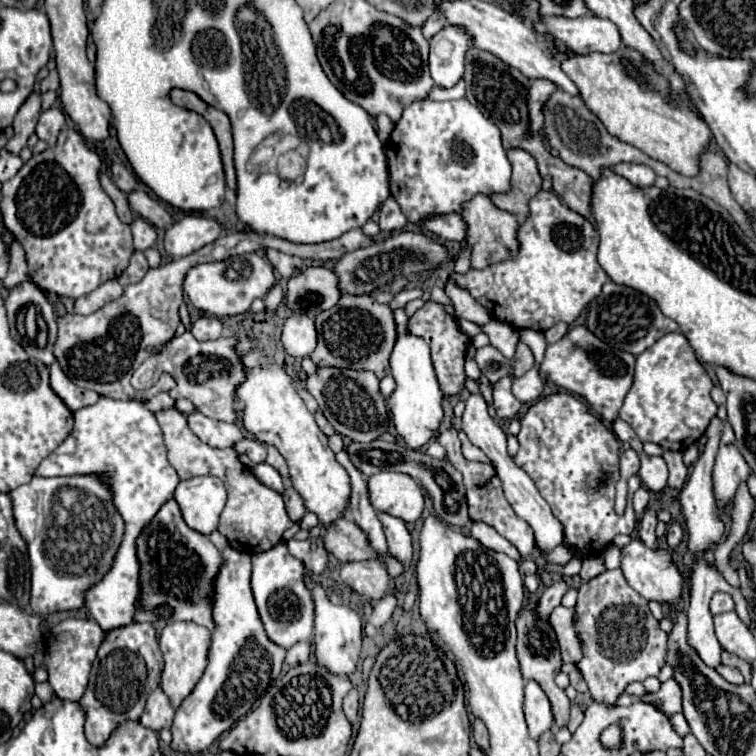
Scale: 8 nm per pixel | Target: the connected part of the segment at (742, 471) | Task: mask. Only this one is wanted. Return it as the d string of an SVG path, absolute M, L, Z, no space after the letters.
M726 422L722 428L722 438L720 438L720 448L714 464L714 494L718 500L718 508L724 508L728 502L734 500L736 488L742 480L746 480L750 474L750 466L738 452L734 444L734 432L732 426Z

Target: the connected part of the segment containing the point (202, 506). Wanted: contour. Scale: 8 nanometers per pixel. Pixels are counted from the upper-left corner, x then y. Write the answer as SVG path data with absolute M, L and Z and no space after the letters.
M196 476L178 484L174 500L182 510L184 522L192 530L210 536L218 528L218 518L226 504L226 490L222 480L214 476Z

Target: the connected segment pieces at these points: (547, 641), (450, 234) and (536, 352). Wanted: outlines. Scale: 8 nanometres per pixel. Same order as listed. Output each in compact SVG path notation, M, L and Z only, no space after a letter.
M530 602L518 616L516 620L516 628L518 628L518 644L516 644L516 650L518 650L518 662L520 662L520 668L522 668L522 676L526 680L536 680L542 690L546 692L550 704L552 704L552 712L554 712L554 720L556 724L562 728L568 724L570 720L570 700L566 696L564 690L560 690L556 684L554 684L554 678L556 674L560 672L560 648L558 648L558 642L556 642L556 636L550 628L548 622L540 622L536 620L534 616L534 610L536 610L536 602Z
M448 214L448 216L434 216L424 222L424 226L434 232L436 236L444 240L456 240L464 242L466 240L466 222L462 220L460 214Z
M525 329L522 331L522 333L520 333L520 341L528 345L529 348L532 350L535 359L534 367L536 366L539 368L547 347L544 333L541 331Z

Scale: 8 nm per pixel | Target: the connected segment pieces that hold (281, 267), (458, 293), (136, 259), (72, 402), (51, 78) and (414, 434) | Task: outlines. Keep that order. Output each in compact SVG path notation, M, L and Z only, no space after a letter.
M266 250L266 256L268 256L268 260L272 262L272 266L274 266L284 278L294 276L294 274L302 268L302 258L298 258L298 256L288 256L288 254L282 254L282 252L278 252L278 250Z
M452 278L446 282L444 290L446 290L448 298L452 300L458 318L466 318L466 320L470 320L470 322L474 322L474 324L478 324L478 326L490 322L488 310L486 310L480 302L476 302L476 300L470 296L468 290L460 288Z
M134 252L132 258L130 258L128 268L120 274L118 282L120 282L122 286L130 286L130 284L142 280L142 276L148 272L148 268L150 268L150 266L148 266L148 262L146 262L146 256L144 256L142 252Z
M54 362L50 366L50 386L52 390L64 400L64 404L76 412L84 406L90 406L96 402L98 394L96 392L90 392L90 390L84 390L84 388L78 388L64 372L62 372L62 366L58 362Z
M50 70L48 72L48 76L40 82L40 88L42 88L42 92L48 92L48 90L58 90L60 88L60 76L58 76L58 72L56 70Z
M398 308L394 312L394 318L396 318L396 326L398 326L398 340L396 340L390 364L392 364L392 376L398 384L398 388L388 398L388 406L392 412L392 422L398 430L398 436L406 442L406 446L418 450L424 444L428 444L428 440L432 438L432 434L438 430L438 426L442 422L442 416L444 416L442 392L440 392L438 380L434 376L428 344L422 338L404 334L404 328L408 322L404 308Z

